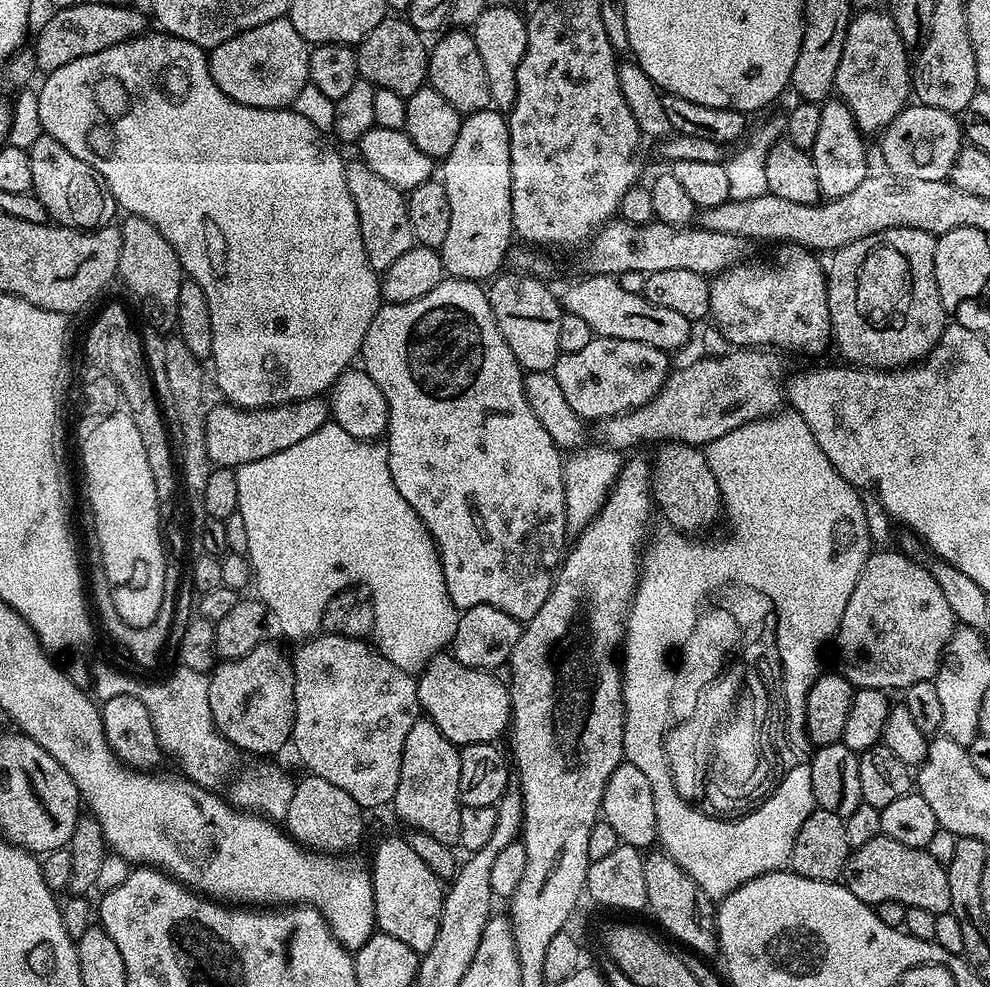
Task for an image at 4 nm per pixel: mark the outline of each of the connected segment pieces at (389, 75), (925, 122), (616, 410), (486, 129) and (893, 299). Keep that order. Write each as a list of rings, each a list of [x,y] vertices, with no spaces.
[[[385,15],[384,20],[355,45],[360,80],[369,80],[373,89],[394,90],[394,94],[405,98],[414,95],[418,89],[425,87],[428,78],[430,48],[427,43],[424,45],[424,40],[425,37],[407,18]]]
[[[912,102],[896,115],[894,122],[888,124],[879,140],[880,156],[891,175],[946,180],[951,177],[952,163],[956,161],[956,155],[962,147],[962,129],[953,113]]]
[[[593,335],[582,350],[561,352],[551,372],[558,378],[558,387],[570,410],[585,422],[599,422],[642,406],[657,396],[670,371],[668,360],[669,353],[646,346],[646,342]]]
[[[500,110],[467,113],[460,122],[458,142],[454,142],[454,150],[444,157],[442,167],[442,183],[446,198],[450,198],[450,231],[446,234],[446,242],[438,249],[445,273],[457,280],[491,281],[505,267],[508,247],[514,241],[510,206],[510,134],[505,113]]]
[[[891,228],[858,238],[827,257],[831,339],[849,365],[906,368],[923,360],[940,343],[946,310],[934,278],[936,241],[926,230]]]

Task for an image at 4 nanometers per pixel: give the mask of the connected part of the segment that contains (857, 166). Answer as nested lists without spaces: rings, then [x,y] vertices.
[[[829,98],[820,104],[818,118],[818,134],[814,138],[814,146],[810,155],[814,162],[814,171],[818,174],[818,186],[821,197],[837,200],[842,194],[850,194],[870,175],[868,168],[868,152],[864,149],[865,137],[854,122],[850,110],[839,98]]]

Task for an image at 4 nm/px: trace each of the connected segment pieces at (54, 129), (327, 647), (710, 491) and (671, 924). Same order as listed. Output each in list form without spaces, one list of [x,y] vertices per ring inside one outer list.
[[[148,30],[142,36],[132,36],[126,42],[98,50],[98,54],[74,58],[74,62],[66,62],[66,66],[58,66],[58,70],[47,73],[36,92],[43,135],[62,142],[74,158],[82,158],[82,162],[89,164],[106,182],[110,194],[125,213],[146,218],[146,222],[154,225],[162,238],[174,246],[174,254],[178,254],[185,277],[202,286],[210,306],[210,368],[212,364],[216,371],[216,384],[227,403],[251,410],[324,396],[337,378],[353,367],[352,359],[355,361],[359,357],[366,330],[370,330],[370,322],[374,322],[374,314],[382,303],[380,276],[366,258],[360,219],[346,182],[346,160],[324,141],[327,140],[325,133],[310,126],[310,122],[306,122],[306,118],[295,110],[255,108],[234,102],[234,98],[222,94],[208,69],[208,52],[205,49],[163,30],[155,31]]]
[[[317,634],[297,648],[290,656],[296,707],[291,747],[311,775],[346,790],[360,808],[391,805],[402,774],[406,734],[422,716],[417,677],[398,670],[367,639]]]
[[[668,442],[650,464],[652,499],[655,507],[668,519],[671,529],[682,534],[696,532],[710,525],[721,515],[720,491],[717,479],[710,470],[707,455],[695,445]]]
[[[660,850],[651,851],[644,859],[646,896],[649,913],[674,938],[704,958],[714,956],[719,949],[713,901],[683,871],[681,866]]]

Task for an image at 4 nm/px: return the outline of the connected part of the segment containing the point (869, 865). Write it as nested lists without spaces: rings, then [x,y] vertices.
[[[883,834],[866,842],[866,846],[849,851],[842,883],[850,890],[850,894],[854,894],[854,898],[873,906],[882,902],[902,902],[905,908],[930,910],[937,914],[950,909],[950,882],[948,881],[947,867],[936,862],[927,848],[902,846],[902,842],[894,842],[894,838]]]

